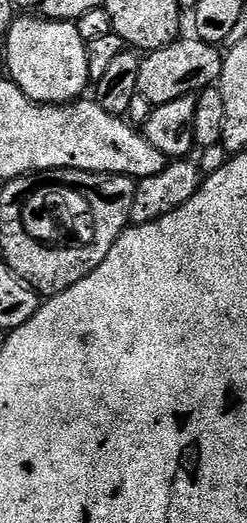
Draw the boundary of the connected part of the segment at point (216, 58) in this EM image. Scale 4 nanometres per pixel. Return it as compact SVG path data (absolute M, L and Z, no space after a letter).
M180 37L174 43L150 52L143 59L139 89L142 98L147 98L151 105L177 101L186 95L198 96L222 80L224 52L204 39L190 38Z

